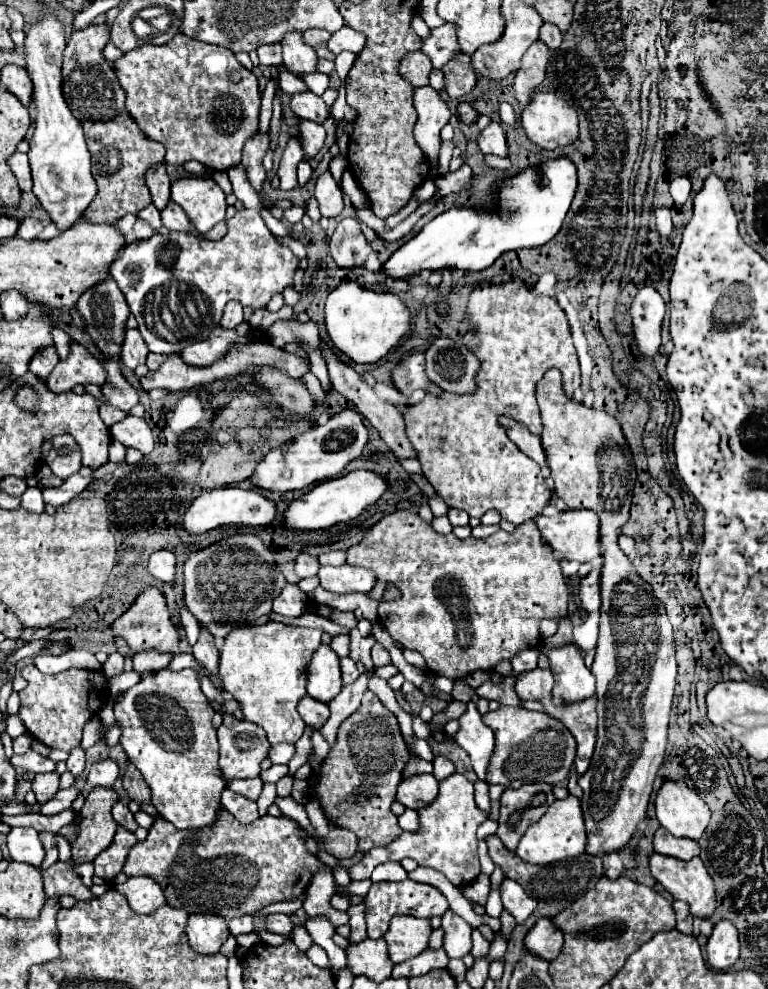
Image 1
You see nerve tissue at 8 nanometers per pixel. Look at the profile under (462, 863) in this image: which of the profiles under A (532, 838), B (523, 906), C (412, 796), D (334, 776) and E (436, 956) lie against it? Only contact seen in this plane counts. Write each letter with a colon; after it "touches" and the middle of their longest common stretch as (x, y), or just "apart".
A: apart
B: apart
C: touches (434, 799)
D: touches (371, 848)
E: apart

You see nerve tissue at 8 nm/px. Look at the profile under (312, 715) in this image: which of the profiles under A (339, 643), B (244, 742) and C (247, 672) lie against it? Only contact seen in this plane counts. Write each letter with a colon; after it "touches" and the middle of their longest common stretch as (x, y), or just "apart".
A: apart
B: apart
C: touches (297, 710)

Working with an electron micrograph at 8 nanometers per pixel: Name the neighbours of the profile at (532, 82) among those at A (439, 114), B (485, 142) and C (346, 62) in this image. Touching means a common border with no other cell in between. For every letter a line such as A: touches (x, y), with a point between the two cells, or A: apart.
A: apart
B: apart
C: apart

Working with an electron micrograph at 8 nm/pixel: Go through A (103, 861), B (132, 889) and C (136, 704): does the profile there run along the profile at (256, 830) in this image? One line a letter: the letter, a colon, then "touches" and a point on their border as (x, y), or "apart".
A: touches (126, 856)
B: touches (156, 882)
C: touches (192, 828)

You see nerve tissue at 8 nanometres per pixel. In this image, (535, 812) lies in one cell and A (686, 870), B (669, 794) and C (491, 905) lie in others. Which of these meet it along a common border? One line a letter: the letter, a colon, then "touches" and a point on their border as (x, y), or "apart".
A: apart
B: apart
C: apart

